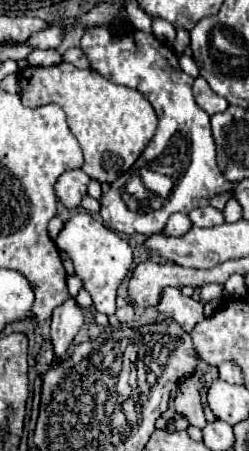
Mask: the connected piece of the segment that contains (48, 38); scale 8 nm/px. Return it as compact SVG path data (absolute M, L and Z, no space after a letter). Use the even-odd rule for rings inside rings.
M51 25L47 27L47 31L39 31L39 35L33 35L31 37L31 47L35 49L49 49L49 47L59 47L61 45L61 39L63 39L63 29L59 25Z

